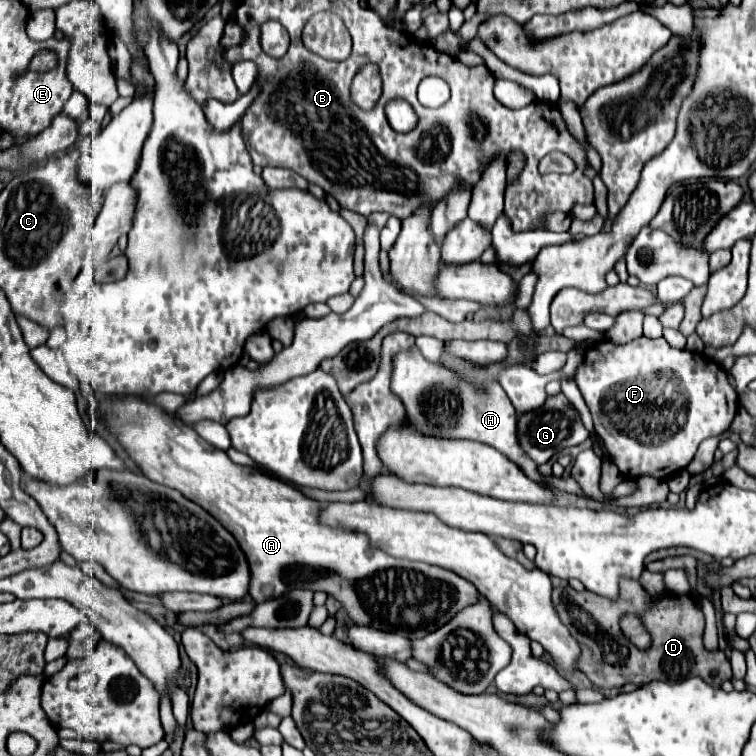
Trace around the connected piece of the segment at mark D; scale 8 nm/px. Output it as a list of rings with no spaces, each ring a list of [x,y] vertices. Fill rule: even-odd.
[[[621,578],[619,588],[621,590],[617,598],[605,598],[589,590],[577,592],[573,588],[555,588],[553,592],[555,612],[559,620],[571,630],[571,634],[577,636],[583,650],[579,668],[587,674],[593,686],[619,688],[627,682],[635,686],[645,686],[653,680],[677,682],[681,678],[699,676],[709,686],[721,688],[725,680],[731,680],[731,666],[725,654],[721,650],[707,652],[703,648],[705,620],[691,596],[663,598],[651,608],[649,596],[637,580]],[[623,612],[643,614],[643,622],[653,636],[653,646],[649,650],[635,650],[635,646],[623,636],[623,632],[619,630],[619,618]]]

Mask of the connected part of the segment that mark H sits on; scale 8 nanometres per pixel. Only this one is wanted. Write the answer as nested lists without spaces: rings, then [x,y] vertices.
[[[415,346],[409,352],[397,354],[393,366],[395,366],[391,378],[393,392],[401,396],[409,424],[415,426],[421,434],[439,438],[467,438],[489,444],[497,448],[501,454],[505,454],[509,460],[513,460],[531,480],[535,482],[545,480],[537,472],[535,462],[519,446],[517,412],[513,410],[513,404],[509,402],[501,384],[493,382],[491,388],[479,392],[473,386],[459,380],[455,372],[447,370],[439,362],[437,364],[427,362]]]

